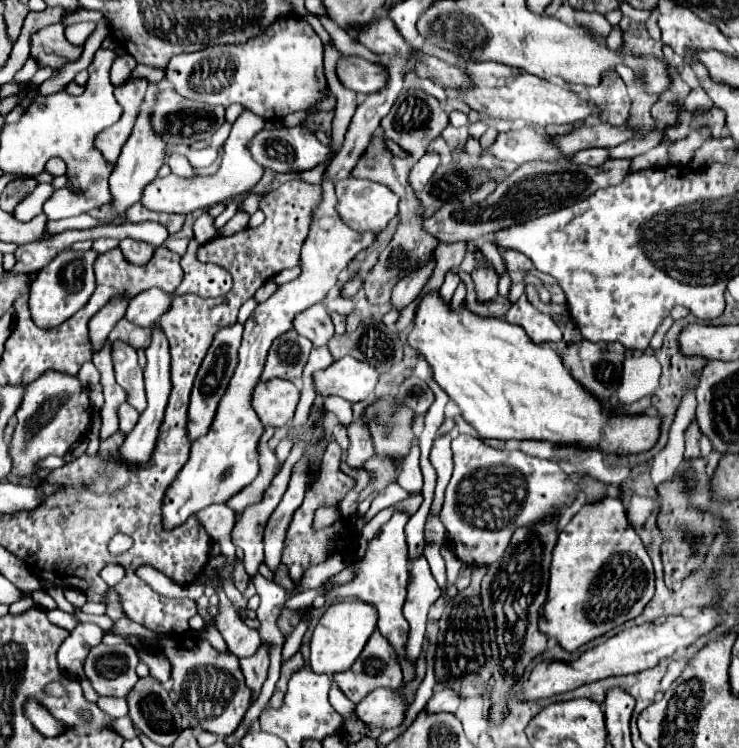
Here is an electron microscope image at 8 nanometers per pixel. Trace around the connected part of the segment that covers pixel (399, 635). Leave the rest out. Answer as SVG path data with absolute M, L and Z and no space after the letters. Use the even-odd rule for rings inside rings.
M393 514L393 518L381 526L381 530L375 534L373 540L369 540L367 544L367 552L359 562L353 562L353 580L345 582L345 584L335 584L329 590L307 590L301 594L295 594L287 600L287 604L283 609L299 610L299 608L309 608L313 604L313 600L319 594L325 594L325 598L339 598L339 596L349 596L349 594L357 594L359 600L365 600L367 604L375 606L377 610L377 620L379 620L379 630L381 634L393 644L393 648L399 652L399 660L403 666L403 684L407 680L411 680L415 676L415 670L409 662L405 662L405 654L403 654L403 644L407 640L407 632L409 632L409 624L403 618L403 604L405 604L405 594L407 594L407 578L409 578L409 568L407 568L407 542L405 542L405 524L407 524L409 516L407 514Z

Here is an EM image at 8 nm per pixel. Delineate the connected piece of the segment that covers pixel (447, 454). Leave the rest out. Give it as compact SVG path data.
M441 434L435 438L433 448L431 448L431 464L437 472L437 486L435 486L435 498L431 504L429 514L437 516L439 508L443 506L443 492L449 484L451 472L453 472L453 460L451 460L451 436Z

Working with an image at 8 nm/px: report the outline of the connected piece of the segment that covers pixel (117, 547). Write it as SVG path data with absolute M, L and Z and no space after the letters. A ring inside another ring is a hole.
M116 534L109 542L109 550L112 554L122 554L133 545L131 537L125 534Z

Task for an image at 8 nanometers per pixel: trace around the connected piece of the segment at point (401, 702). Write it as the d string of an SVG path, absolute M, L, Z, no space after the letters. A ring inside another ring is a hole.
M375 688L355 704L353 712L369 728L399 728L407 712L407 696L397 688Z

